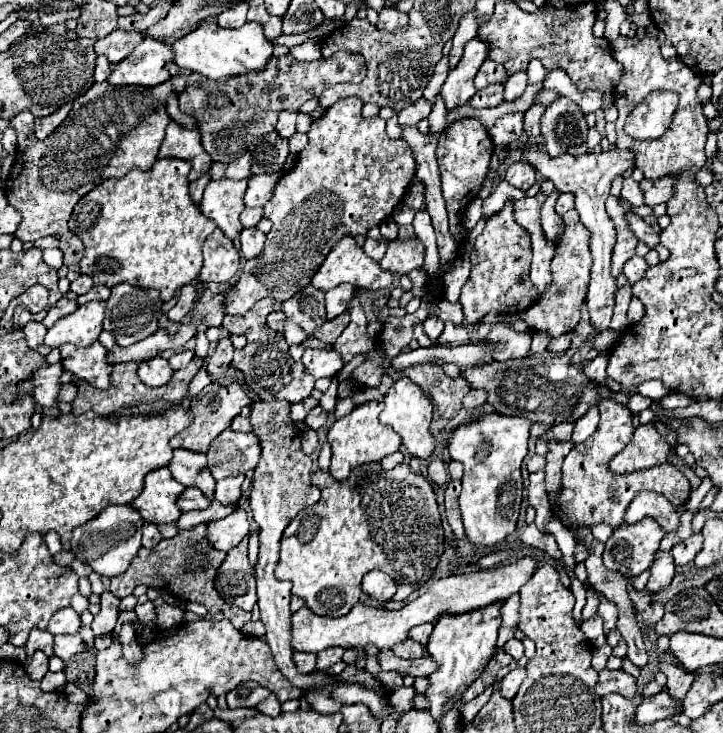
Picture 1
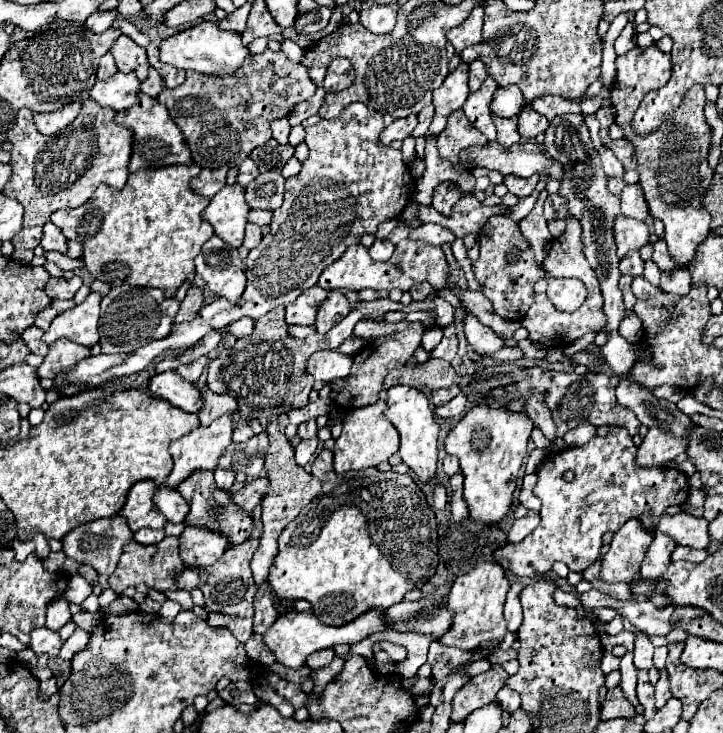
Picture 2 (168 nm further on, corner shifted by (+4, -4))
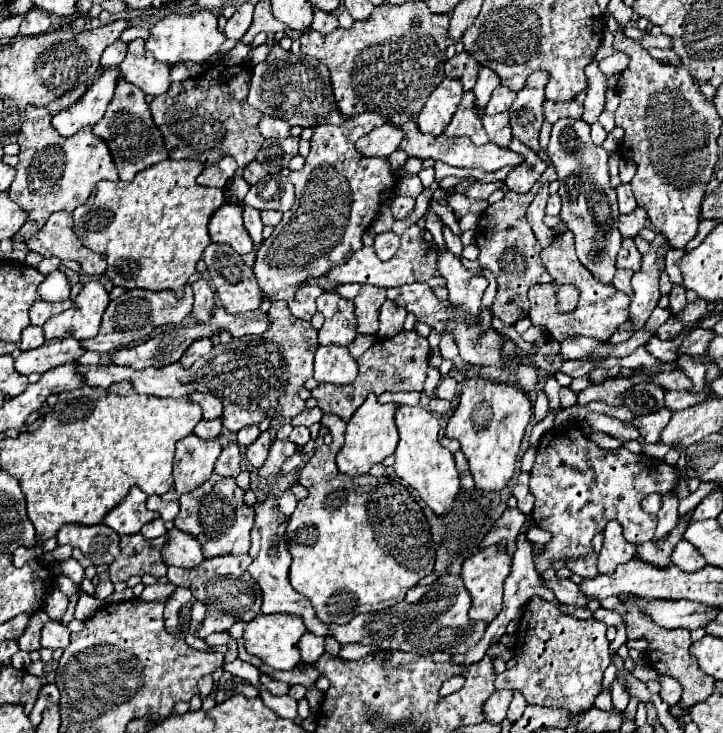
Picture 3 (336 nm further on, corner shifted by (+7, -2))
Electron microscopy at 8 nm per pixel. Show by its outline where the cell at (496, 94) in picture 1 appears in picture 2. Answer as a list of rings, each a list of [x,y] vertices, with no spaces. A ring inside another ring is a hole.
[[[487,76],[487,80],[481,84],[481,88],[477,92],[469,94],[469,98],[463,106],[463,112],[469,118],[469,122],[473,126],[477,126],[489,140],[495,140],[495,124],[493,124],[493,114],[489,110],[495,90],[497,90],[497,82],[491,76]]]

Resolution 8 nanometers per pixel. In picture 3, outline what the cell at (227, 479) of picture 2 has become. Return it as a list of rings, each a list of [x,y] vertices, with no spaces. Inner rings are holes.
[[[230,442],[222,450],[222,456],[218,458],[214,472],[220,474],[220,476],[232,476],[232,478],[236,478],[240,474],[240,462],[242,462],[240,450],[238,450],[238,446],[234,442]]]

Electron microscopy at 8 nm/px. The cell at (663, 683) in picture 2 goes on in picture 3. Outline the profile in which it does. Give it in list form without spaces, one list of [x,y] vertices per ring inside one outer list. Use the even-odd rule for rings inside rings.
[[[660,676],[658,678],[660,682],[660,698],[668,704],[668,706],[674,706],[674,702],[680,700],[680,694],[682,694],[682,686],[678,686],[678,682],[674,682],[674,678],[670,676]]]

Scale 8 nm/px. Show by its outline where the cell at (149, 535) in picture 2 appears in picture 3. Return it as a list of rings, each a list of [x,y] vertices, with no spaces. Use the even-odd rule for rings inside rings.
[[[156,518],[156,520],[148,522],[140,532],[142,532],[142,536],[144,536],[144,538],[158,538],[158,536],[166,534],[166,526],[164,526],[162,518]]]

